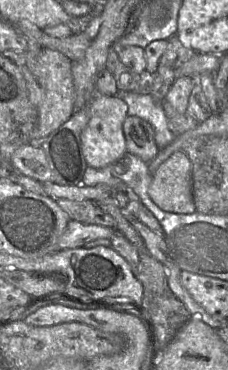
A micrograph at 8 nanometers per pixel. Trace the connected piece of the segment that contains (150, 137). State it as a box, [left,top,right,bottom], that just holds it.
[123,116,160,163]

